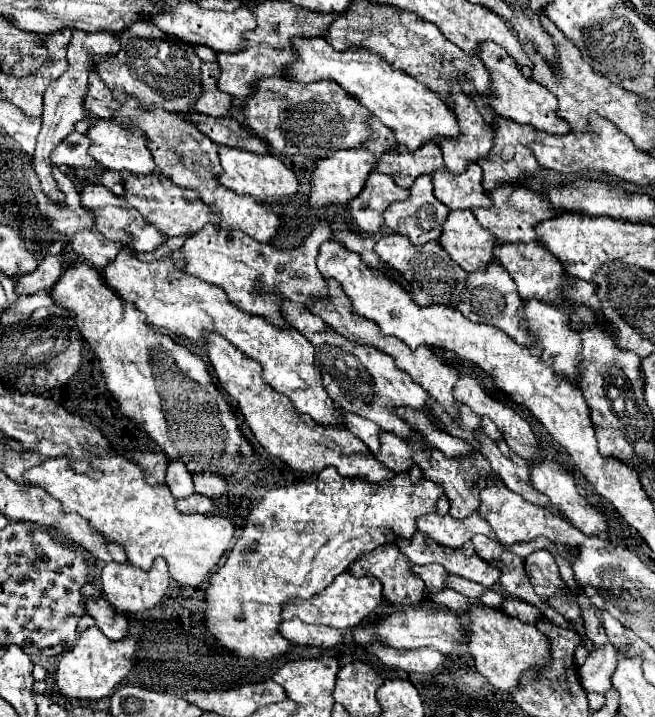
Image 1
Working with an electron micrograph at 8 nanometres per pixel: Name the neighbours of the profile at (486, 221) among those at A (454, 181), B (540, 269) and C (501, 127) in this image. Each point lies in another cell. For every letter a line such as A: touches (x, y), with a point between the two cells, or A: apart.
A: touches (484, 206)
B: touches (518, 242)
C: touches (502, 184)

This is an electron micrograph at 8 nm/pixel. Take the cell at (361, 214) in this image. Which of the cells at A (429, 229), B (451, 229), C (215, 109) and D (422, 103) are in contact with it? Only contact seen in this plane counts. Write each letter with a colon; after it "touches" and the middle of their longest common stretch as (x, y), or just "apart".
A: touches (390, 204)
B: apart
C: apart
D: apart

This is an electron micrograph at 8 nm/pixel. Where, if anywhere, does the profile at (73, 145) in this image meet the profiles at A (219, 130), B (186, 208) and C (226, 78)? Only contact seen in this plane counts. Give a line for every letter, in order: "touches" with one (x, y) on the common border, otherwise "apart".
A: apart
B: touches (85, 168)
C: apart

